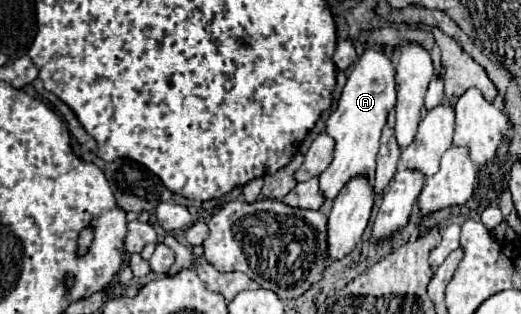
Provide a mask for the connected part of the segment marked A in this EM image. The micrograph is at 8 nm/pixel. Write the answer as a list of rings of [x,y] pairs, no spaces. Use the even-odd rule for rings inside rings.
[[[365,49],[349,73],[347,85],[343,87],[337,109],[327,119],[327,133],[337,141],[333,163],[321,173],[319,185],[327,199],[335,199],[343,185],[355,175],[373,175],[375,157],[379,151],[381,129],[385,127],[389,109],[395,109],[395,67],[391,57],[381,49]],[[369,153],[369,155],[365,155]]]

